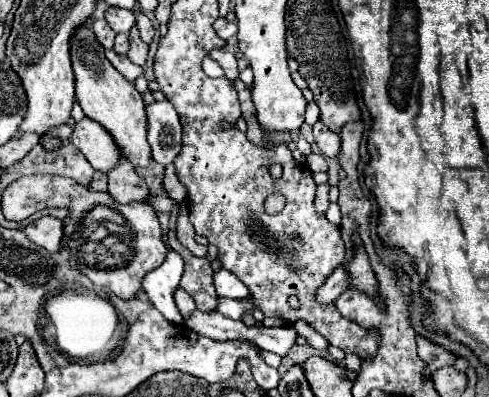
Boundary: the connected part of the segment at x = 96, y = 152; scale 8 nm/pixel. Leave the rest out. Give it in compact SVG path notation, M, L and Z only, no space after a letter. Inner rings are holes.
M88 117L74 125L74 133L70 141L84 153L84 157L94 167L94 171L108 173L112 171L112 167L120 165L120 159L124 159L112 135L108 135L108 131L102 125L98 125Z

